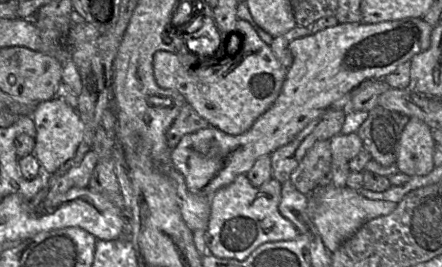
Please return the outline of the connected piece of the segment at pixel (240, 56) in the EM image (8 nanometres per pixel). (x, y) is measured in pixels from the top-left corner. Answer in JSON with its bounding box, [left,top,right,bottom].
[153,19,287,135]

